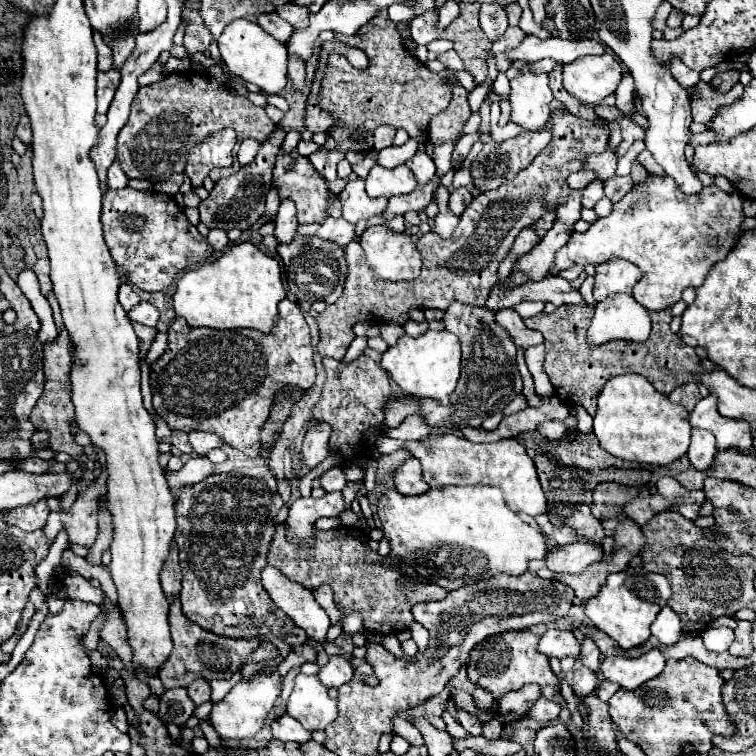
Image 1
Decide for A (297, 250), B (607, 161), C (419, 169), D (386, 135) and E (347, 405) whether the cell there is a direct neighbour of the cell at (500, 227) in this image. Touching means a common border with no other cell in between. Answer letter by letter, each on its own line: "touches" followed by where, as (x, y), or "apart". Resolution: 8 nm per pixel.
A: touches (345, 276)
B: touches (591, 154)
C: apart
D: apart
E: touches (333, 357)

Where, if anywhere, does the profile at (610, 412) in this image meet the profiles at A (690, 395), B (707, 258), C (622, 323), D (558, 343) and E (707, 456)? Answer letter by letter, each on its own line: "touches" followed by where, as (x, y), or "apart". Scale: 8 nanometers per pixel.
A: touches (678, 403)
B: apart
C: apart
D: touches (623, 374)
E: touches (690, 441)

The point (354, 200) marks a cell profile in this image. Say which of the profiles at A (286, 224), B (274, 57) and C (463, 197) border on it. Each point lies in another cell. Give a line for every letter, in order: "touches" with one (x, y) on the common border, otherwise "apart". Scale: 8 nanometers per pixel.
A: apart
B: apart
C: apart

